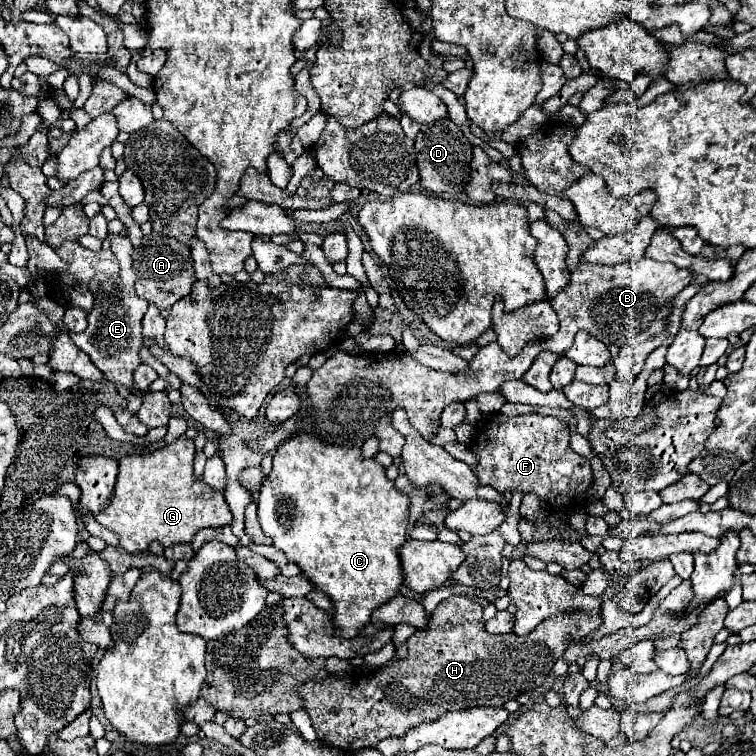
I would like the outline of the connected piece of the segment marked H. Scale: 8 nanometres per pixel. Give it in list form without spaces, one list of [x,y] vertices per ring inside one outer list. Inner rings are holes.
[[[451,595],[443,599],[433,611],[425,631],[417,631],[407,639],[407,657],[399,661],[385,663],[381,669],[375,669],[367,675],[335,677],[329,675],[323,681],[309,681],[297,687],[297,693],[305,705],[305,711],[311,717],[311,723],[317,731],[317,739],[325,745],[337,747],[345,753],[353,753],[365,747],[377,747],[379,741],[387,737],[403,737],[411,727],[433,721],[445,711],[467,709],[477,705],[497,705],[515,699],[521,693],[529,693],[543,685],[553,663],[565,653],[569,643],[575,639],[587,637],[601,627],[601,615],[589,615],[589,611],[577,611],[577,615],[555,615],[539,623],[529,635],[491,635],[485,631],[481,605],[471,601],[467,595]]]

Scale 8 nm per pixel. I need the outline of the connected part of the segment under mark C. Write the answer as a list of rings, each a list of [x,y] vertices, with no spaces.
[[[295,433],[291,439],[283,441],[277,447],[277,453],[273,455],[273,469],[267,475],[267,479],[261,483],[259,489],[259,523],[261,529],[267,537],[273,539],[273,547],[281,549],[289,561],[297,563],[303,571],[303,575],[323,593],[327,593],[333,601],[335,613],[333,613],[333,623],[335,623],[335,635],[345,635],[345,637],[355,637],[359,635],[359,631],[369,623],[369,617],[375,609],[379,609],[383,603],[387,603],[389,599],[393,599],[399,593],[399,587],[403,585],[403,569],[401,569],[401,561],[399,561],[399,547],[407,541],[407,519],[409,519],[409,497],[401,491],[395,489],[393,481],[387,479],[385,469],[371,457],[371,459],[363,459],[361,455],[361,447],[347,447],[347,445],[329,445],[323,443],[319,437],[309,435],[309,433]]]

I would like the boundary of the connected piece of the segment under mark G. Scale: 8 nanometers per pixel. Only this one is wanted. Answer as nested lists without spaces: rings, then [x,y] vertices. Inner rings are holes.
[[[185,435],[153,453],[121,457],[113,499],[95,519],[121,537],[119,545],[125,551],[145,551],[153,541],[159,541],[165,547],[189,543],[199,529],[231,523],[233,515],[223,495],[211,491],[203,481],[193,477],[193,457],[195,445]]]

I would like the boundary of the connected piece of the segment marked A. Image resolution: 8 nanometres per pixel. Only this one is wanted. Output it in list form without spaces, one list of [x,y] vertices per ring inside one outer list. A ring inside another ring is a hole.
[[[151,231],[149,235],[143,235],[141,243],[133,249],[131,257],[133,257],[133,269],[137,273],[137,283],[135,283],[137,295],[157,305],[159,309],[169,309],[173,303],[189,295],[193,283],[197,281],[193,271],[191,249],[173,237],[161,235],[159,231]]]

